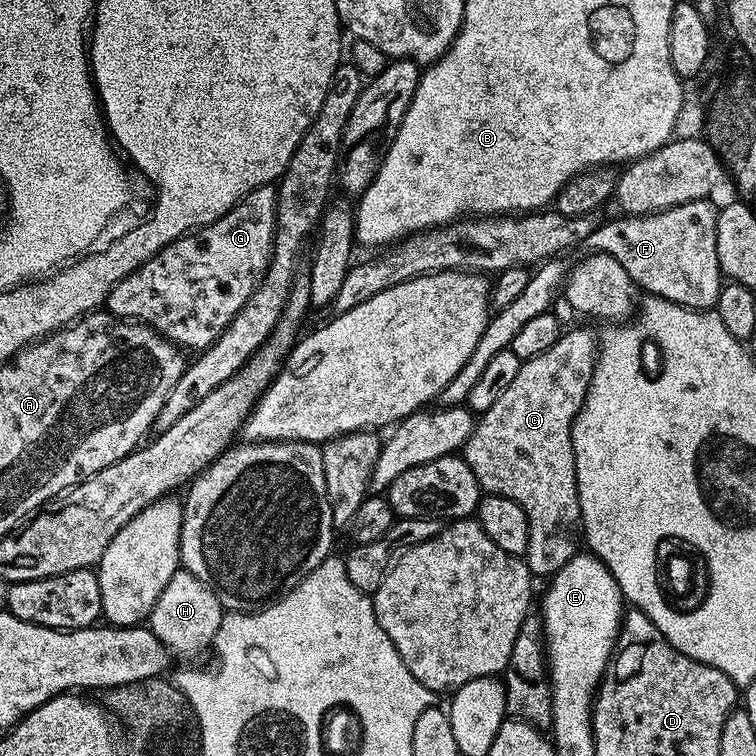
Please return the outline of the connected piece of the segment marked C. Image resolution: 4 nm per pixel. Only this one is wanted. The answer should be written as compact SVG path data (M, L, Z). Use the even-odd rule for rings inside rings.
M576 327L561 331L558 342L554 342L550 350L521 363L514 382L506 386L505 392L498 397L498 402L494 402L490 410L479 413L470 438L462 449L462 458L470 466L470 470L474 470L474 478L478 478L485 493L505 496L522 506L530 530L528 550L522 559L528 565L528 571L536 578L551 578L582 548L578 482L572 449L572 423L586 398L586 390L594 374L598 336L588 328Z

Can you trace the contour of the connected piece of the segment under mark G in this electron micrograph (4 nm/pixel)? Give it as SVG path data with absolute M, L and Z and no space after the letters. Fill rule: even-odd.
M272 182L260 185L254 191L247 192L229 212L216 216L212 223L207 224L205 228L189 231L188 235L180 236L174 242L167 244L158 254L149 256L143 262L140 262L144 264L137 263L135 265L137 268L125 280L118 281L116 285L113 283L109 287L106 301L107 311L111 312L113 316L118 316L125 320L147 324L157 334L163 336L165 340L168 340L181 350L187 350L187 348L196 348L195 350L209 348L220 337L222 330L226 330L226 326L230 326L234 314L238 314L238 310L242 310L242 306L246 306L246 302L254 294L258 282L262 282L262 278L266 274L266 266L272 257L274 234L276 233L276 189L277 185Z

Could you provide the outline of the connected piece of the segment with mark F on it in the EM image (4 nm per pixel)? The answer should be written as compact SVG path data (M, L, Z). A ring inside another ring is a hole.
M711 199L695 200L694 202L686 202L682 206L674 206L667 208L661 212L654 212L650 216L626 216L621 215L620 220L612 220L609 224L601 223L587 238L586 244L592 252L604 252L607 256L613 256L618 262L622 262L622 270L626 270L626 274L630 274L630 278L636 283L637 289L643 290L650 296L661 296L670 302L680 304L683 308L691 308L693 310L712 310L715 309L718 302L718 294L722 287L722 277L720 267L718 266L718 234L716 233L716 213L717 205L712 205Z

